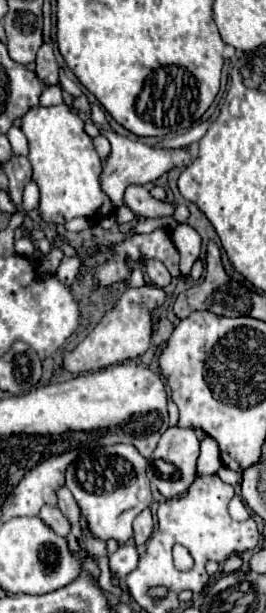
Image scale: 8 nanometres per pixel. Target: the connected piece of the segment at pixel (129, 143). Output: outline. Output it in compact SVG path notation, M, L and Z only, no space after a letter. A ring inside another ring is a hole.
M100 130L101 134L107 136L107 140L111 142L111 154L107 156L107 160L103 162L103 170L101 170L101 190L109 196L113 208L115 208L115 214L117 210L125 204L123 196L125 196L125 190L131 186L131 184L137 184L137 186L143 186L143 184L149 184L153 180L157 180L163 172L175 168L175 166L183 166L191 160L191 154L189 154L189 148L175 148L175 150L167 150L167 148L151 148L139 140L129 140L125 136L119 136L111 130Z

